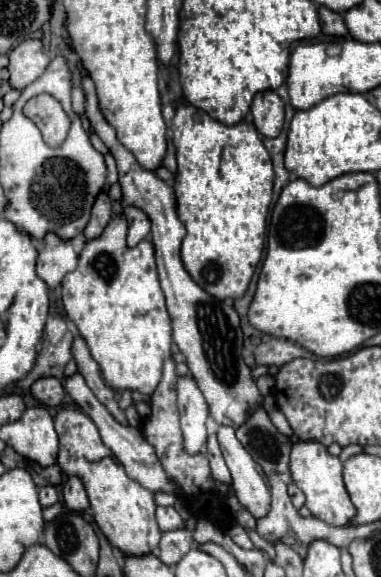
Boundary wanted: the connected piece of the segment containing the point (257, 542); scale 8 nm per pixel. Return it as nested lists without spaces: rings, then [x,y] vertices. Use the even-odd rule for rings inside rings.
[[[248,530],[248,536],[250,536],[250,540],[254,542],[254,546],[256,546],[256,548],[260,548],[260,550],[264,550],[264,552],[268,552],[268,556],[270,556],[270,560],[274,558],[274,548],[272,548],[272,544],[268,544],[266,540],[262,540],[262,538],[258,536],[258,532],[256,532],[256,530]]]

